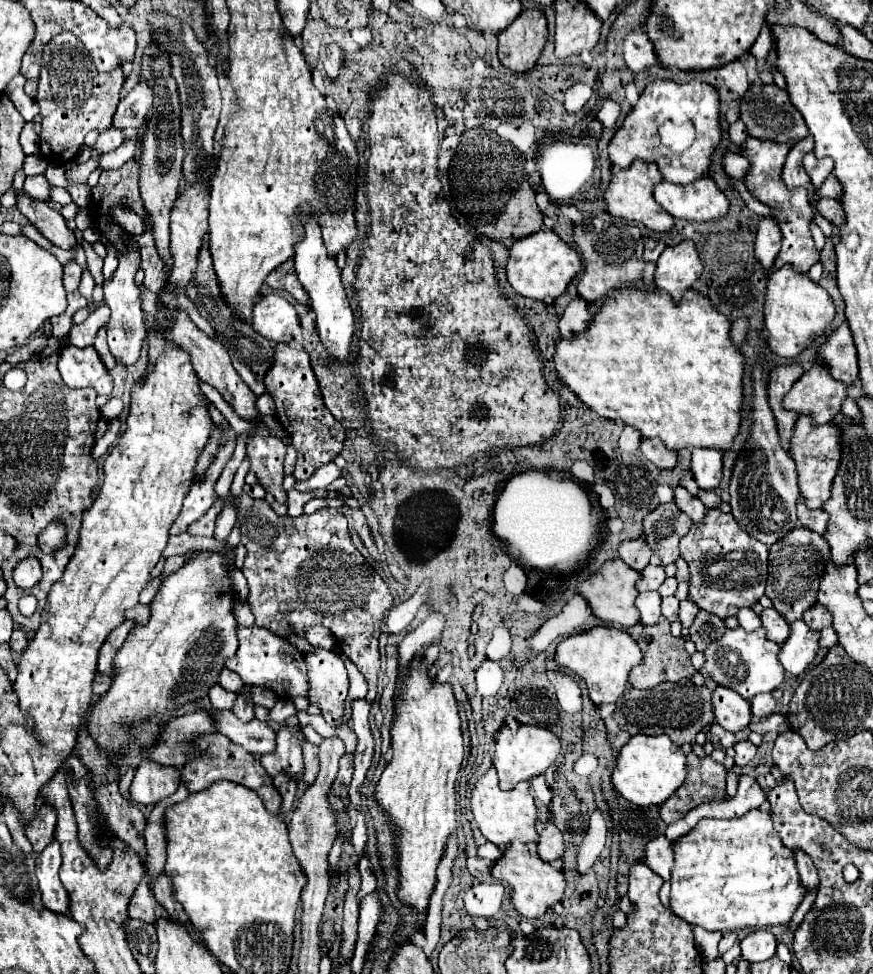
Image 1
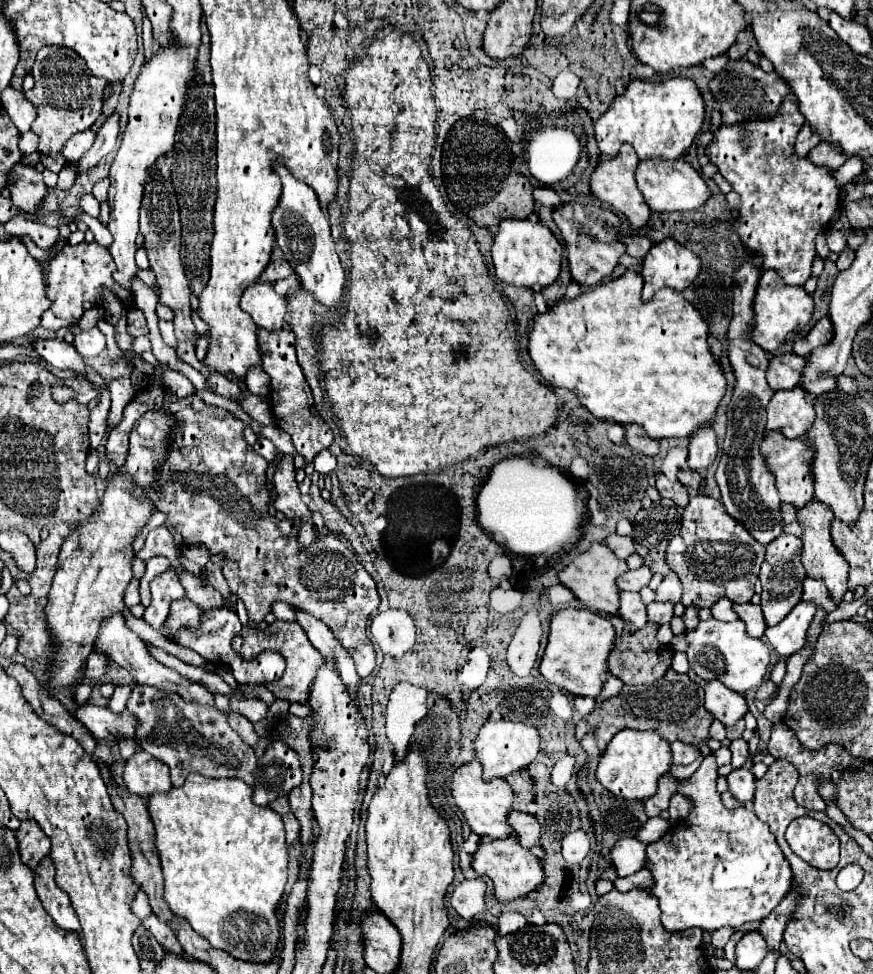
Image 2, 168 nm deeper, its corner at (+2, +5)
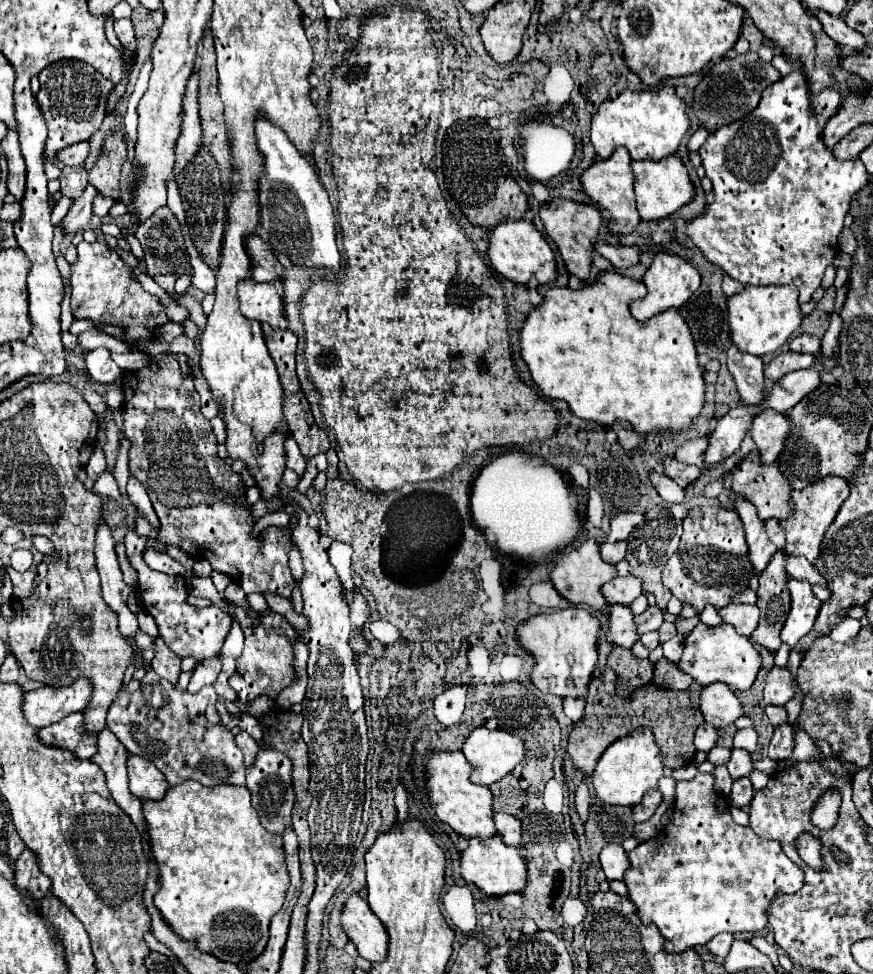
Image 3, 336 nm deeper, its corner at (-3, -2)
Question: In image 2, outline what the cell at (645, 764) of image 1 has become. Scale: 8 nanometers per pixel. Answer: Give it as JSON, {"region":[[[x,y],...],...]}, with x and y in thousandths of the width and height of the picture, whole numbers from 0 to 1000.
{"region":[[[710,749],[692,770],[683,799],[685,803],[701,813],[703,817],[717,819],[717,821],[740,821],[747,815],[751,815],[754,799],[763,795],[765,786],[770,784],[767,776],[767,764],[756,758],[756,754],[749,752],[731,752],[731,749]]]}

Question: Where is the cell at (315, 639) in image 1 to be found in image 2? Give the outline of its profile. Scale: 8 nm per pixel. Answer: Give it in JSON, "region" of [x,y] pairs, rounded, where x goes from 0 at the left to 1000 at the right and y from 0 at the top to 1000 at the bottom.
{"region":[[[318,618],[316,622],[312,622],[312,630],[314,630],[316,634],[321,634],[321,637],[339,637],[337,624],[330,622],[330,620],[325,620],[325,618]]]}

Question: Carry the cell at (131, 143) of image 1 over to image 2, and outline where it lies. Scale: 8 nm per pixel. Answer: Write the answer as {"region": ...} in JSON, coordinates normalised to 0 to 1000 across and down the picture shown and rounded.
{"region":[[[78,168],[71,172],[71,177],[66,179],[66,189],[64,193],[71,195],[71,197],[80,197],[82,191],[87,187],[87,170],[85,168]]]}

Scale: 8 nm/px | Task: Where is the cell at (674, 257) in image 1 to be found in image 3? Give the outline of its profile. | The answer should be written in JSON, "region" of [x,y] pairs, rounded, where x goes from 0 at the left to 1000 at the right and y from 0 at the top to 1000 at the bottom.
{"region":[[[753,260],[748,264],[746,274],[739,278],[737,291],[743,297],[741,305],[737,309],[725,309],[723,311],[725,325],[727,328],[734,328],[734,330],[739,330],[739,328],[757,321],[757,319],[762,319],[766,315],[780,315],[798,299],[798,295],[803,293],[803,282],[801,282],[801,278],[792,270],[787,270],[778,262],[771,262],[771,260]]]}

